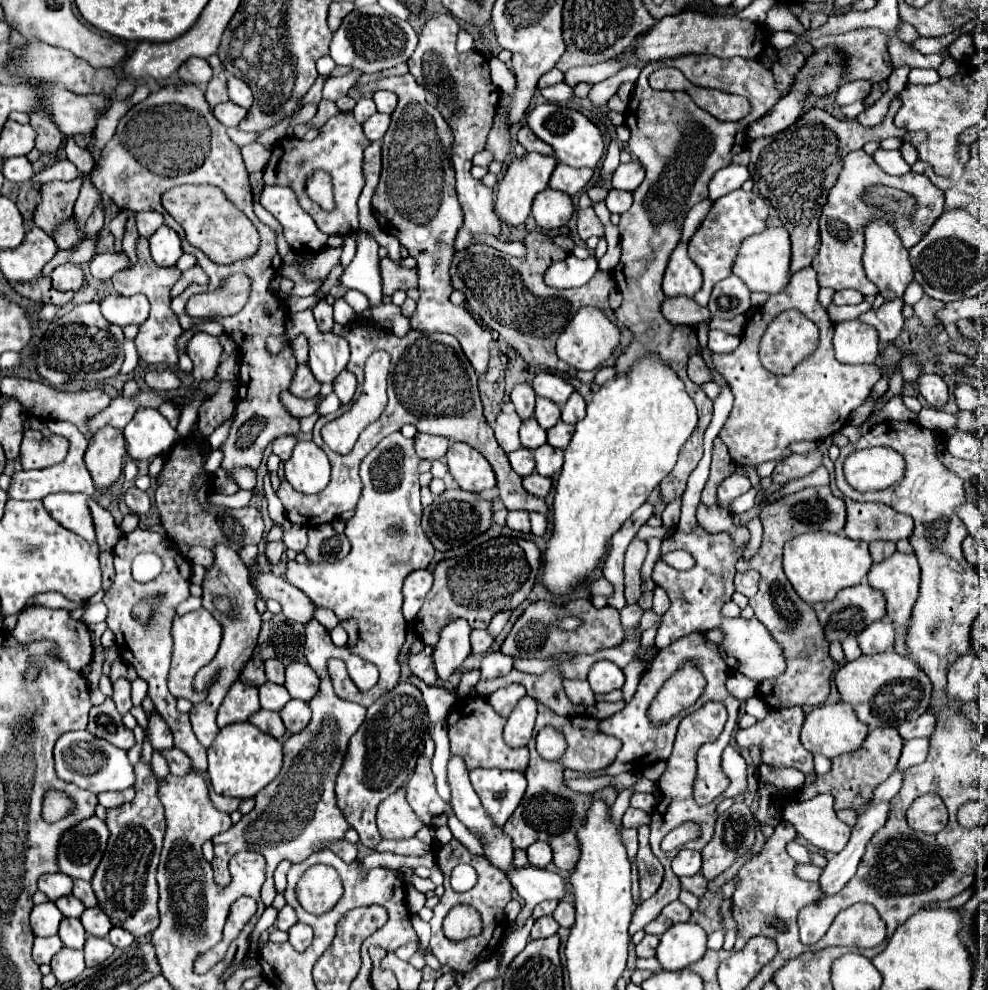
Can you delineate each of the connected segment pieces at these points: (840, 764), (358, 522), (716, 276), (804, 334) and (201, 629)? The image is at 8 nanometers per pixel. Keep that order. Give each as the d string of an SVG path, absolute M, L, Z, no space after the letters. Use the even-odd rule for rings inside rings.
M894 726L874 728L872 732L868 732L864 744L858 750L832 758L832 768L828 774L816 776L816 780L812 784L804 784L798 794L792 792L790 796L794 800L802 802L802 800L814 798L816 794L832 794L834 796L834 810L856 808L860 804L866 804L870 800L872 790L896 772L900 752L902 752L902 738Z
M400 432L384 438L374 448L374 452L370 452L364 458L360 466L360 478L362 478L364 488L354 508L354 516L346 522L348 540L352 540L350 554L344 560L332 562L332 564L328 562L300 564L296 560L286 562L286 580L298 590L302 590L318 608L330 608L338 616L340 624L344 626L349 636L348 645L354 645L354 648L348 648L348 650L362 656L364 660L370 660L380 670L380 682L376 684L376 688L361 692L350 679L342 660L328 660L328 674L330 674L336 695L342 700L357 702L364 708L372 706L380 696L390 692L394 684L400 682L398 654L406 642L406 620L400 610L402 608L402 582L410 572L418 568L426 568L434 556L434 546L430 544L428 536L420 528L422 504L420 504L420 484L418 484L418 462L420 458L414 450L414 440L404 438Z
M742 188L718 198L692 240L688 242L688 254L690 260L702 270L704 284L702 288L694 294L694 302L700 306L708 304L710 292L716 282L722 278L728 278L732 274L732 262L738 252L740 240L744 240L750 234L758 234L766 228L766 222L769 216L769 205L766 200L756 192L744 192Z
M786 310L768 326L766 334L762 336L760 360L762 360L764 368L774 374L790 374L800 362L804 362L808 356L812 356L816 352L818 338L820 338L820 332L814 322L810 322L798 310Z
M200 608L200 610L174 618L172 638L174 638L174 652L172 652L168 688L176 698L188 698L192 702L192 696L198 696L192 688L192 680L194 680L196 672L200 668L204 668L212 660L212 656L218 652L220 638L222 638L222 624L206 608Z

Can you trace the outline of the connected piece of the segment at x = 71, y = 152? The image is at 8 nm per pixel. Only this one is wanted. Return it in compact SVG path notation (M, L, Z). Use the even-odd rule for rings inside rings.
M72 137L67 138L65 145L67 158L75 164L80 173L90 173L94 168L94 161L87 148L80 148Z

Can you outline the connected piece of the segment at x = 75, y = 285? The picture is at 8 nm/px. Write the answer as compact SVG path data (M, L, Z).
M62 264L58 268L52 270L50 274L52 278L52 286L58 288L58 290L72 290L72 292L78 292L84 284L84 274L82 274L82 268L80 266L74 266L74 264Z

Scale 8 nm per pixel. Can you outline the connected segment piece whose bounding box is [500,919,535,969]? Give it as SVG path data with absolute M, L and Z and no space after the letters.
M528 919L524 927L517 933L509 934L504 941L502 947L502 959L500 968L505 969L512 960L525 948L526 944L531 940L531 929L535 923L534 919Z

